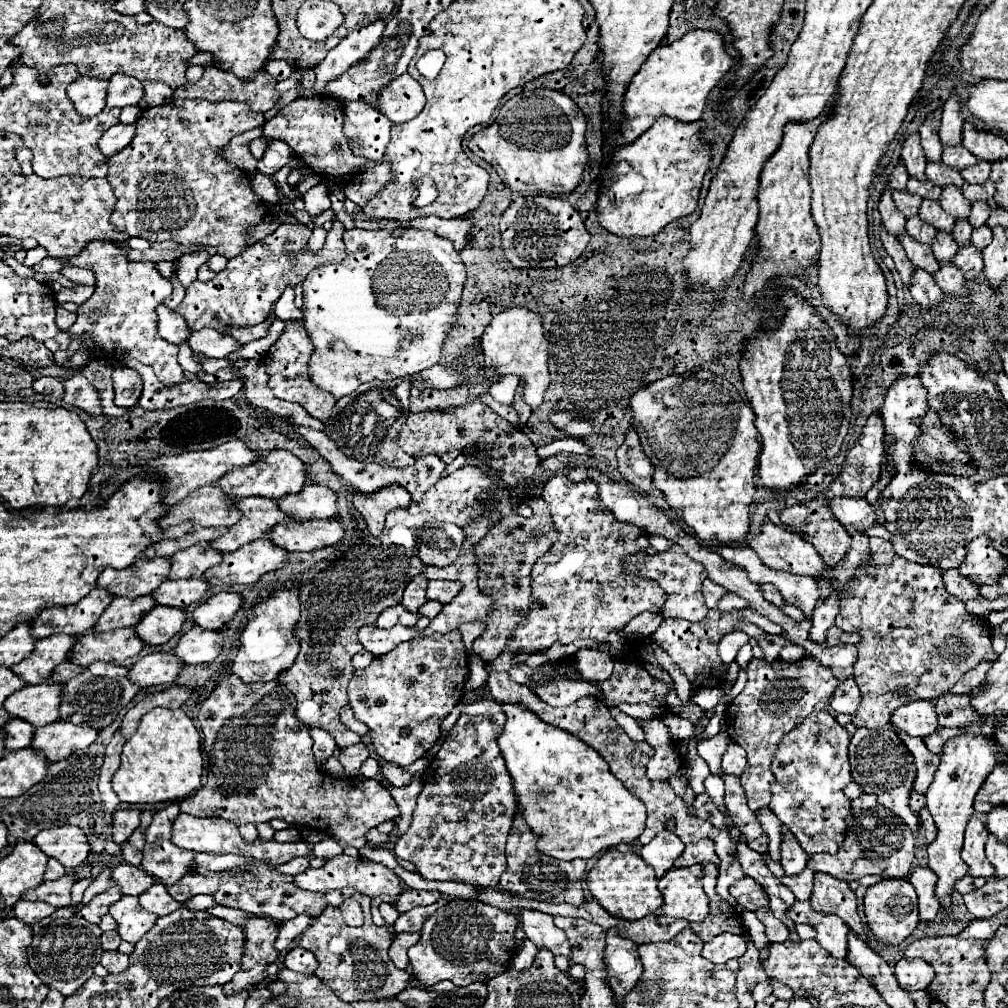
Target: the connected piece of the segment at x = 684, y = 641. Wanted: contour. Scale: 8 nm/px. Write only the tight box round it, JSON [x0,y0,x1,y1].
[622,610,786,696]

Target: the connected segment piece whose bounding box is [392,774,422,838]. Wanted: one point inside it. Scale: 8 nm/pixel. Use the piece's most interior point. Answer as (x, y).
(406, 798)

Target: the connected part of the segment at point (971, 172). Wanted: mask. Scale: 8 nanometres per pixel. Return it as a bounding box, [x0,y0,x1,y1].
[960,162,990,184]

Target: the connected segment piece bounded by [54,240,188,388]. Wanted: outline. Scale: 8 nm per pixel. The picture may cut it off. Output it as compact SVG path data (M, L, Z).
M108 240L90 242L82 254L74 256L74 262L78 266L92 268L98 282L92 298L78 306L76 322L66 330L70 336L70 346L66 350L54 352L54 364L66 366L80 348L86 348L94 360L104 358L114 364L138 360L148 364L152 366L158 380L168 388L188 380L182 366L178 364L178 346L160 338L158 318L154 312L154 308L172 294L170 280L160 276L152 262L128 262L126 250L114 246Z

